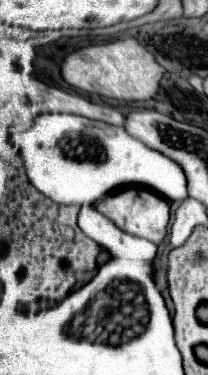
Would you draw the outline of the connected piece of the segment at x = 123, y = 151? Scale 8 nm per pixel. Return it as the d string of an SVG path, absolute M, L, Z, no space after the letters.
M48 113L34 119L34 125L20 135L18 145L30 183L60 205L96 205L104 195L128 185L146 185L170 201L188 197L180 165L128 135L124 127L80 115Z

